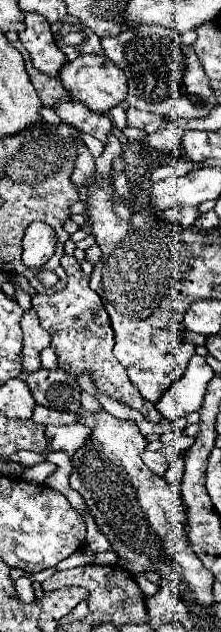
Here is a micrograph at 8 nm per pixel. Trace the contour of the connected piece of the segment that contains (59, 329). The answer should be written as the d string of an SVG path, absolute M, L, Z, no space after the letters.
M65 254L61 258L61 264L69 276L67 288L51 296L33 296L33 308L39 316L39 322L51 334L51 346L57 352L57 368L75 376L91 374L91 380L103 394L127 404L133 410L139 410L149 422L161 422L163 416L151 402L141 398L139 390L127 376L127 370L113 356L113 330L109 324L109 316L101 304L99 294L89 288L89 276L83 274L79 262L73 256Z

